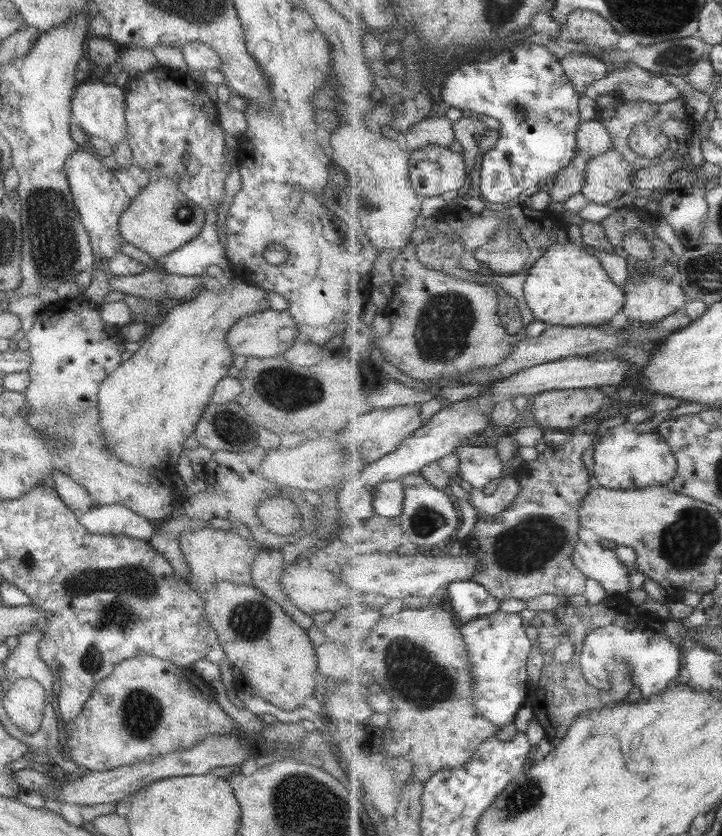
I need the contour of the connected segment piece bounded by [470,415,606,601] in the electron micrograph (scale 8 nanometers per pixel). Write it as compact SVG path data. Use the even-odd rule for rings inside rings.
M602 415L602 418L593 418L588 422L583 423L571 434L566 443L559 445L547 453L543 453L532 463L523 462L522 466L515 471L515 478L519 479L521 492L517 495L512 506L501 512L496 518L489 519L491 516L485 515L485 519L479 520L479 523L472 529L470 534L471 540L475 540L475 544L479 544L481 550L473 550L471 554L475 554L477 558L481 558L481 562L483 562L483 570L479 571L477 576L473 577L473 581L477 581L479 584L484 585L484 587L500 601L508 598L527 601L529 598L537 598L537 596L541 596L541 594L555 594L558 597L585 594L589 578L586 577L585 573L581 572L581 569L577 568L575 562L573 562L573 553L575 553L575 545L577 545L577 541L579 541L579 528L581 528L581 526L579 526L579 514L577 514L577 512L581 509L583 499L587 496L587 492L591 490L591 484L589 484L589 470L587 470L587 466L585 466L585 462L583 462L583 454L585 454L585 450L587 450L589 446L593 446L597 434L600 434L599 426L601 426L601 421L605 417L606 415Z

